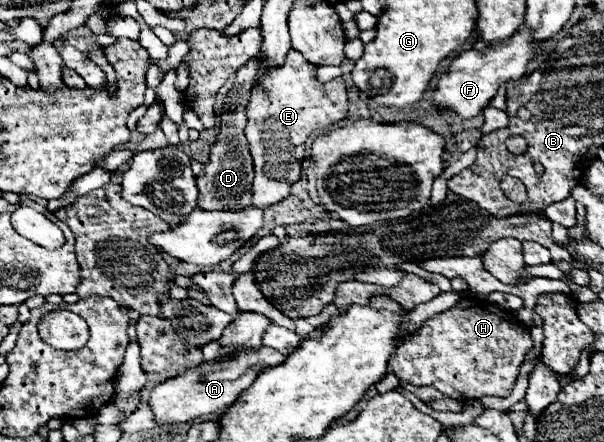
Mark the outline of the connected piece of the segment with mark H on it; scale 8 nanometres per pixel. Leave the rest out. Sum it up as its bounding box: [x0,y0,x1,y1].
[388,298,532,402]

